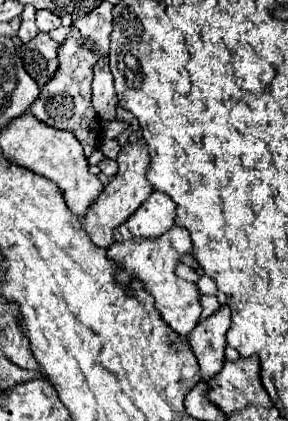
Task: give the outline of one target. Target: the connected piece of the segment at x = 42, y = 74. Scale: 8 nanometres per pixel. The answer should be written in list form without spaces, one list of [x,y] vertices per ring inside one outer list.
[[[37,34],[33,40],[25,42],[21,46],[21,60],[27,70],[27,74],[33,76],[33,80],[39,86],[45,86],[55,70],[57,70],[57,42],[51,40],[47,34]]]

